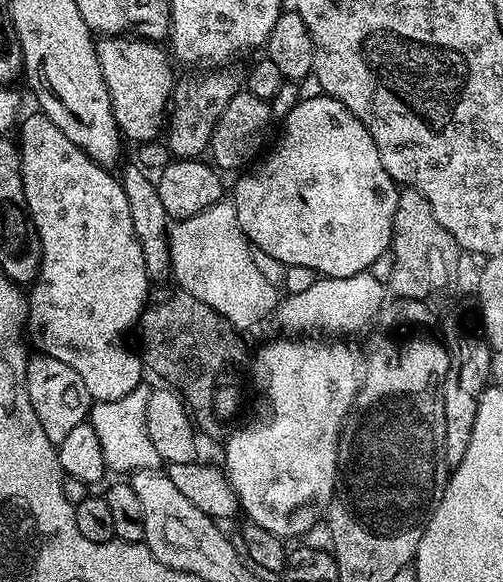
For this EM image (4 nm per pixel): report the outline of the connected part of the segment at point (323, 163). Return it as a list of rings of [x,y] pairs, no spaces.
[[[323,93],[315,94],[309,99],[308,96],[301,98],[300,102],[295,103],[283,116],[284,139],[277,141],[276,155],[270,156],[257,171],[249,170],[244,173],[249,173],[249,175],[241,174],[239,176],[241,179],[236,183],[236,196],[234,196],[238,225],[242,229],[242,233],[248,238],[249,244],[261,256],[277,259],[286,268],[302,265],[316,271],[317,276],[320,277],[350,277],[354,273],[369,270],[371,264],[385,258],[386,252],[391,248],[394,213],[400,191],[396,180],[390,177],[390,173],[386,173],[386,169],[382,165],[382,157],[378,157],[378,145],[374,145],[374,137],[370,137],[366,125],[362,125],[362,121],[358,121],[358,117],[354,117],[354,113],[350,113],[350,109],[346,109],[346,105],[342,101],[331,99],[329,95]]]

